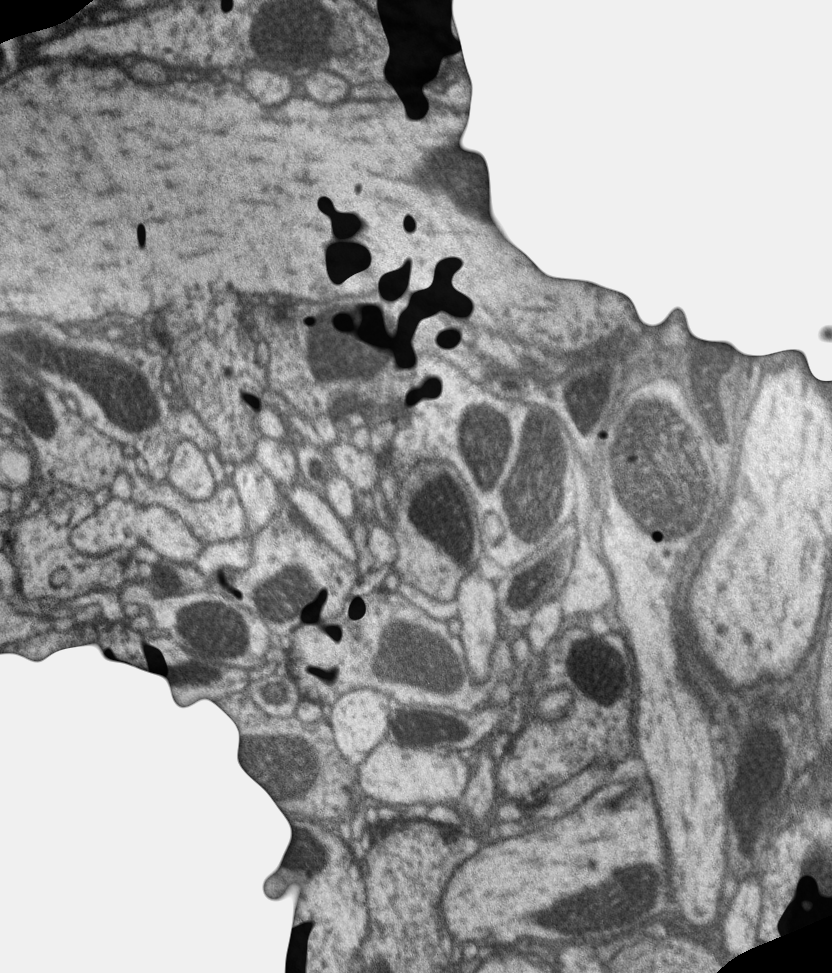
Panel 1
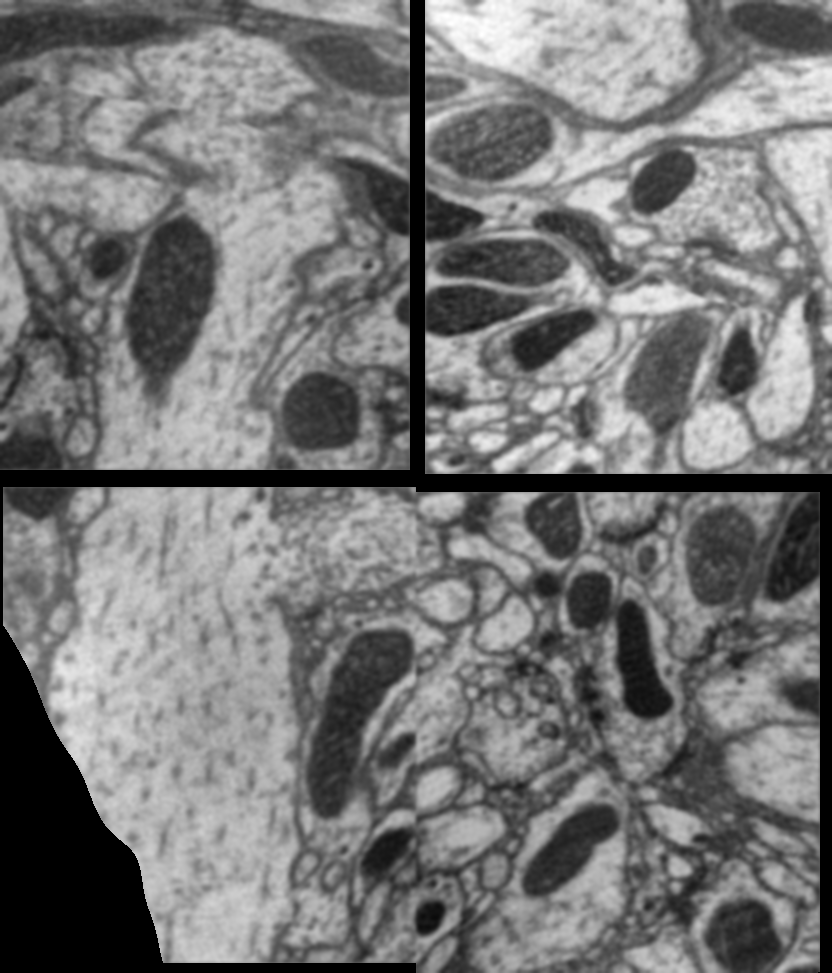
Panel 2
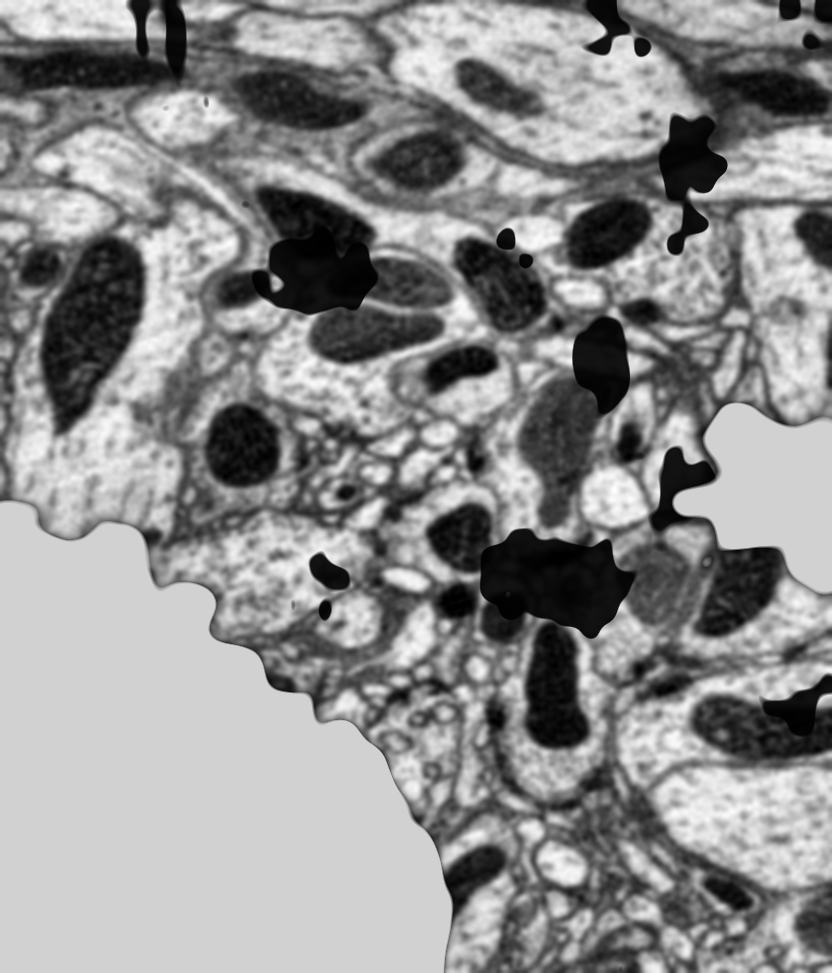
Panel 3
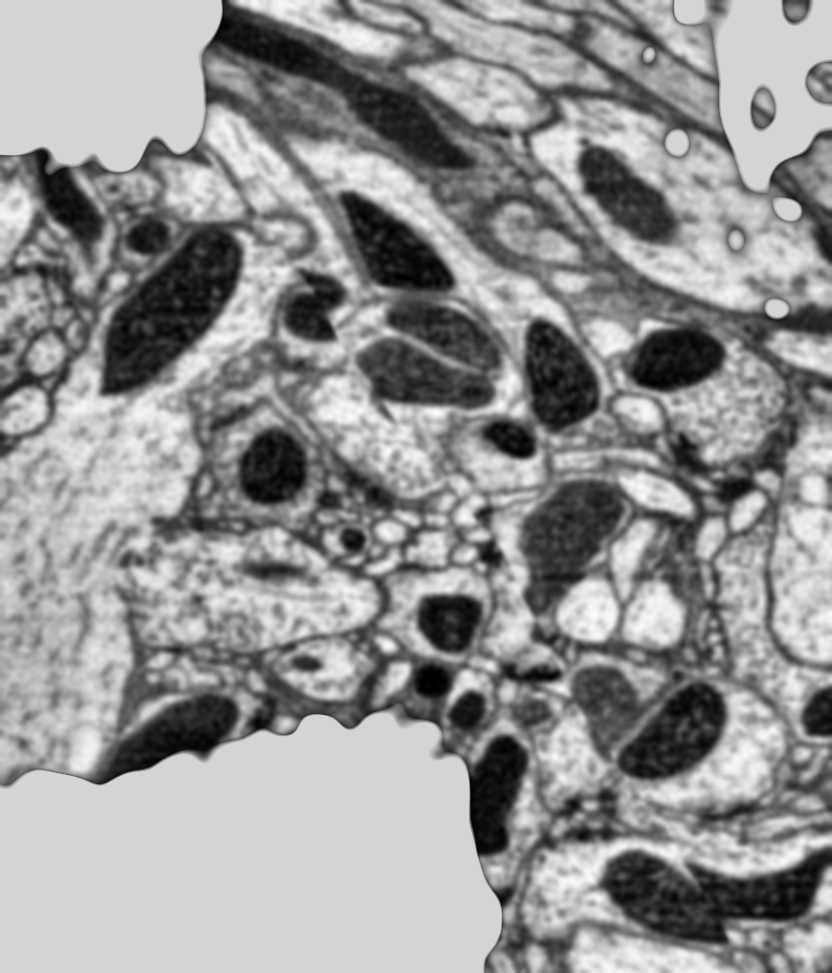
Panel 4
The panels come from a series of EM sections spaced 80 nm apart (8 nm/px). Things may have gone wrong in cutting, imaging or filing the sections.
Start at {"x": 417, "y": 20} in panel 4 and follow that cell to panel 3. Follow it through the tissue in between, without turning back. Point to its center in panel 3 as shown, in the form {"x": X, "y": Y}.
{"x": 202, "y": 12}

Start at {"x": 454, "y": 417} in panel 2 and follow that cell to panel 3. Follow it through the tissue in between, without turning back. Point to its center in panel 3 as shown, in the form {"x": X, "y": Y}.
{"x": 394, "y": 446}

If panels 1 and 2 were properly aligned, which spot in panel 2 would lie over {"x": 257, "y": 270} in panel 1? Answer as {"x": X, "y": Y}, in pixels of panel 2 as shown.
{"x": 257, "y": 501}

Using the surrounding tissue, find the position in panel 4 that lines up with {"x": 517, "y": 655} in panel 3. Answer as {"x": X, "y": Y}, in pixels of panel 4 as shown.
{"x": 468, "y": 753}

